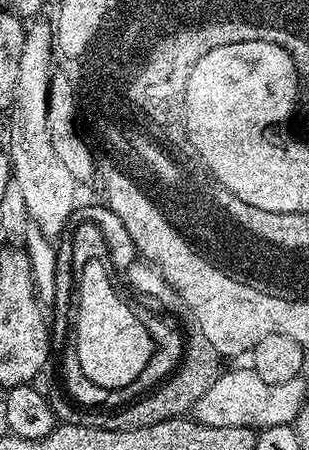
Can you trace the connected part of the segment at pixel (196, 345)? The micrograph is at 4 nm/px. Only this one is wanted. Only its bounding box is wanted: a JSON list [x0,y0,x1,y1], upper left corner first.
[49,320,221,430]

